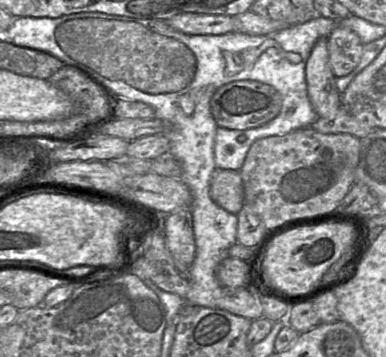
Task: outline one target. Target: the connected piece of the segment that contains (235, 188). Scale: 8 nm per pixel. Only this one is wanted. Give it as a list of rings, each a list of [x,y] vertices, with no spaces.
[[[216,168],[210,180],[210,196],[218,206],[237,215],[244,206],[244,187],[240,173]]]

